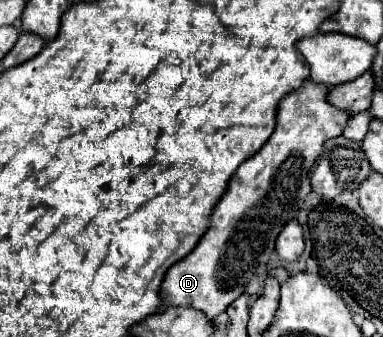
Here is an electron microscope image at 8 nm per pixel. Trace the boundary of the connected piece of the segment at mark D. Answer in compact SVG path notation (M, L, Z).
M305 80L301 90L281 100L275 132L255 156L239 166L223 200L215 206L211 228L203 240L165 274L161 284L165 306L191 306L215 320L245 292L255 272L267 264L275 250L275 238L297 216L311 192L307 174L319 158L325 140L339 136L351 118L327 104L327 92L329 88Z

